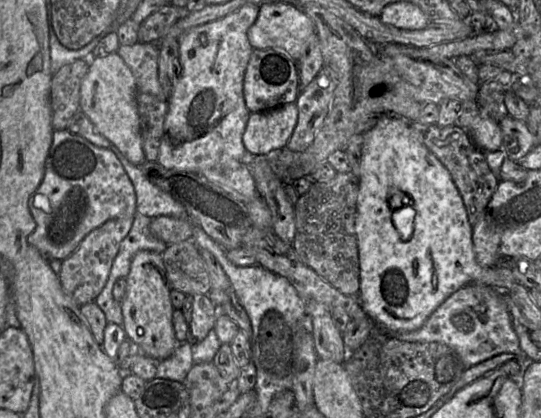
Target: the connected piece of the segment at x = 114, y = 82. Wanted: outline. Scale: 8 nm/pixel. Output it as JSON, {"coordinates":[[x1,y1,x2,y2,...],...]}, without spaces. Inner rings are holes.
{"coordinates":[[117,52,96,57,90,64,81,83,79,108,96,130,115,145,129,162,140,166,146,161,142,147,135,79]]}

